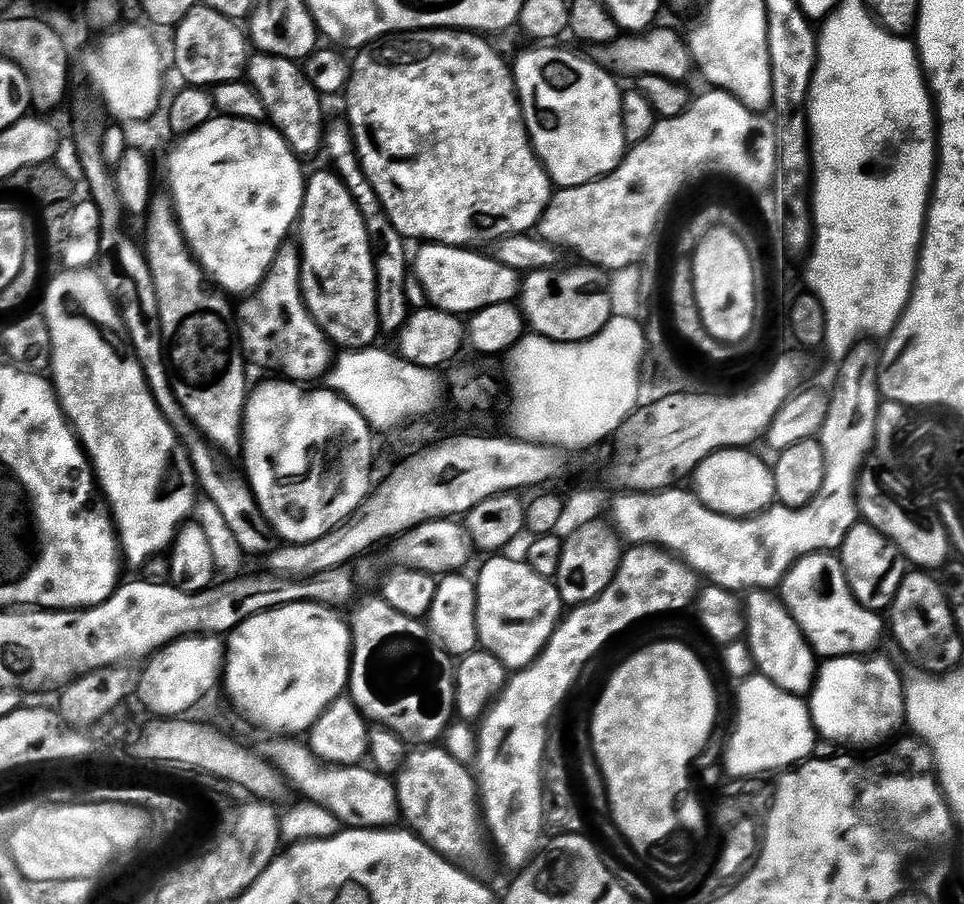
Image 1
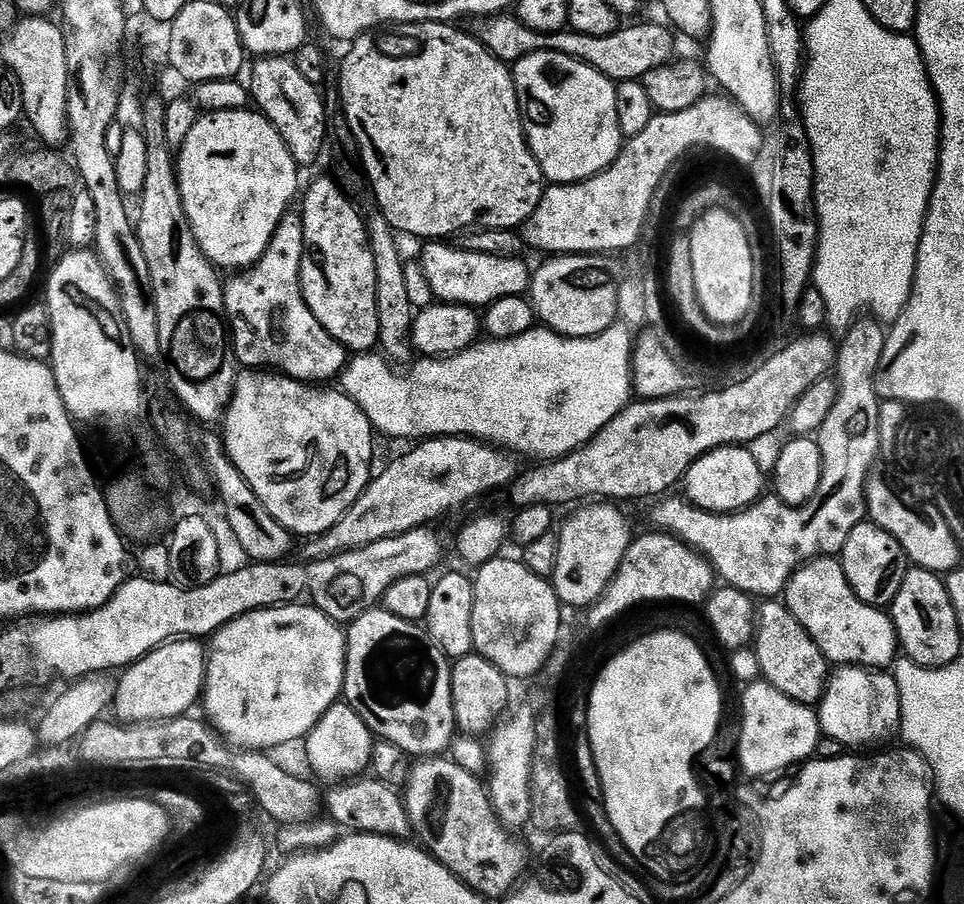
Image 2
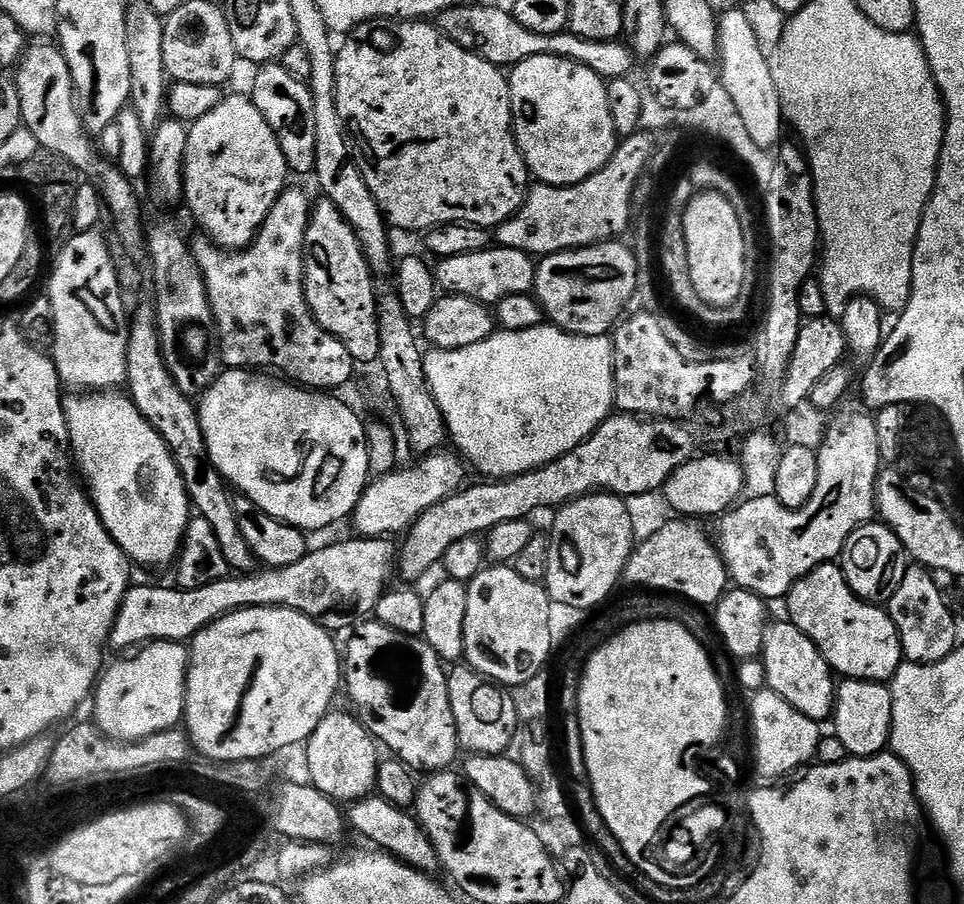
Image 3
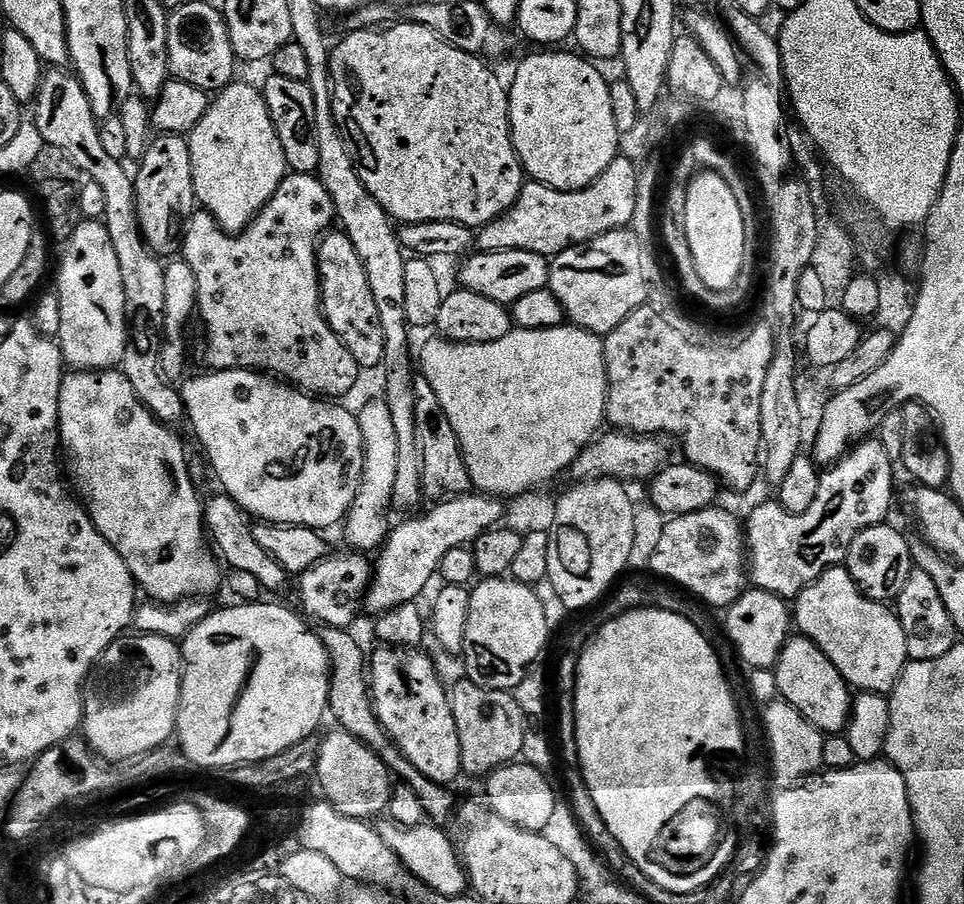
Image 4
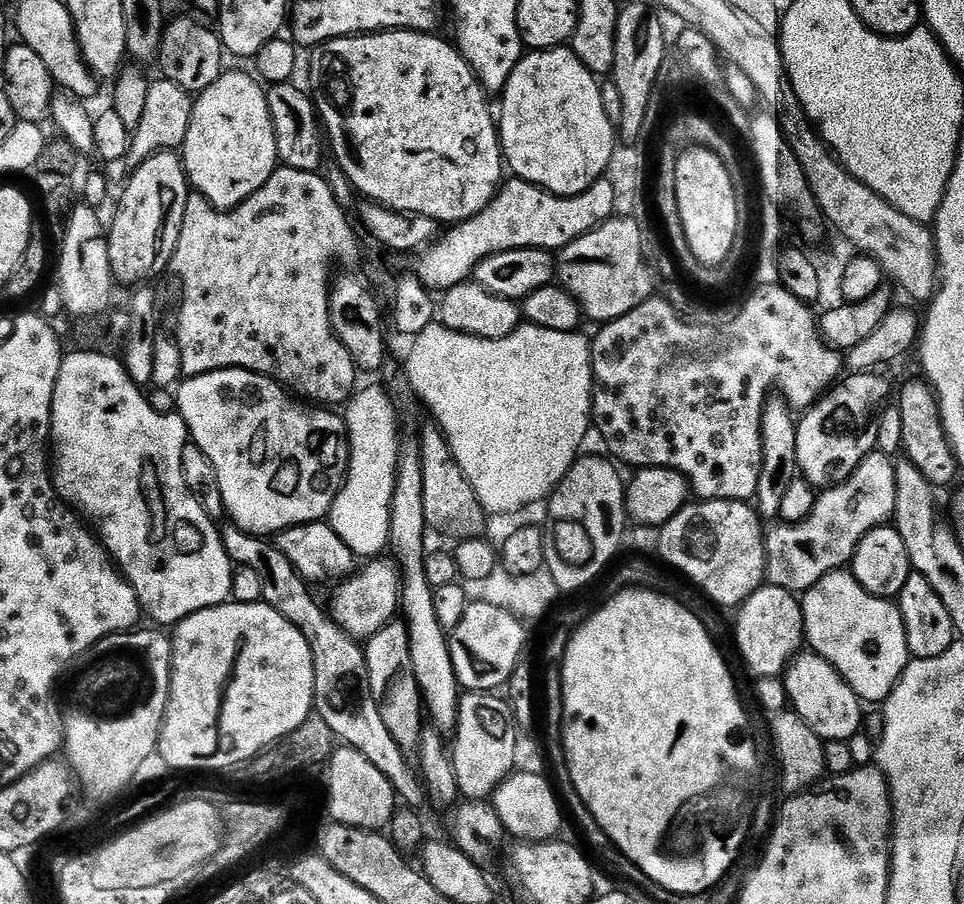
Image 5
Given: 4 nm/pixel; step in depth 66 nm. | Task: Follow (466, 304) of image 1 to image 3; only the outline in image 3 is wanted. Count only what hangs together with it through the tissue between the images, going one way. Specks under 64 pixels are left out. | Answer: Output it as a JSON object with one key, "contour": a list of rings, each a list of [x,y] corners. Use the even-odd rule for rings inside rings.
{"contour":[[[489,246],[486,250],[474,254],[445,256],[435,265],[434,271],[437,285],[445,293],[469,296],[482,304],[495,306],[502,298],[510,298],[523,292],[531,293],[536,286],[536,265],[537,261],[524,252],[513,248]]]}

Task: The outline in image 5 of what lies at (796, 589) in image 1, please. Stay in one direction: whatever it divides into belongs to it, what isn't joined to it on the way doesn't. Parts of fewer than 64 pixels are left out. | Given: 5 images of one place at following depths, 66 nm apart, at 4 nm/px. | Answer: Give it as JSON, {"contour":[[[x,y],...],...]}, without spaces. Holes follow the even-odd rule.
{"contour":[[[851,571],[831,572],[802,596],[804,635],[811,651],[826,658],[861,701],[883,702],[910,662],[906,630],[899,607],[866,591]]]}

